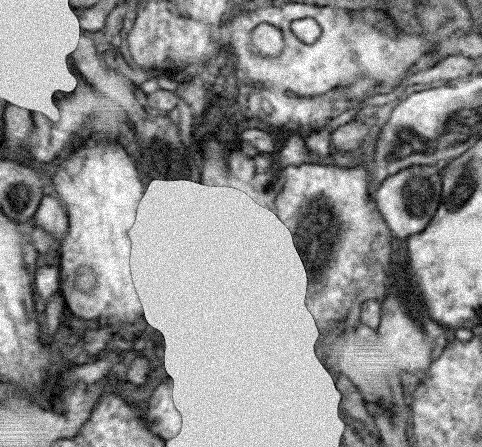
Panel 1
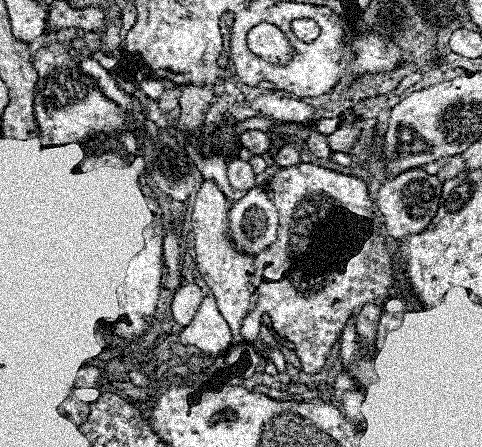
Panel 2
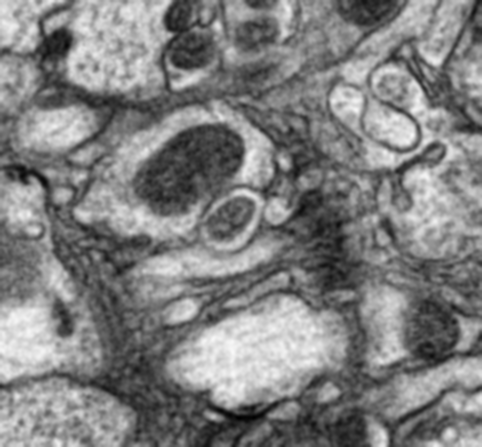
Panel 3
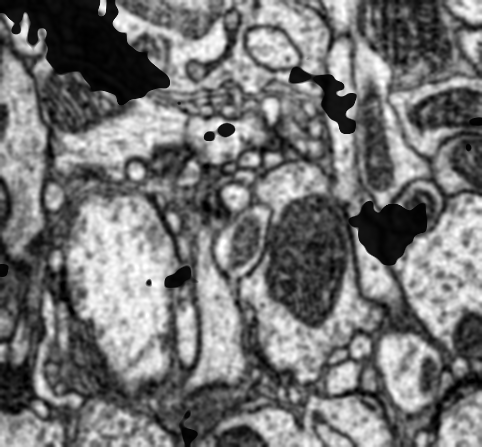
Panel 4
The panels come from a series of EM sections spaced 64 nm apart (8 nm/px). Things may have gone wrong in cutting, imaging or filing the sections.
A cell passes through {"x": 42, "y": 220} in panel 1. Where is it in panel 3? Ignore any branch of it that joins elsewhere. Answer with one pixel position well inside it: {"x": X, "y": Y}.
{"x": 329, "y": 391}

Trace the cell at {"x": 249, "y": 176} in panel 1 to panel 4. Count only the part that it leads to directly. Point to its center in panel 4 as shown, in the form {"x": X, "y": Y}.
{"x": 235, "y": 198}

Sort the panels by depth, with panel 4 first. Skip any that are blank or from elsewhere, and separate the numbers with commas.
4, 3, 2, 1

